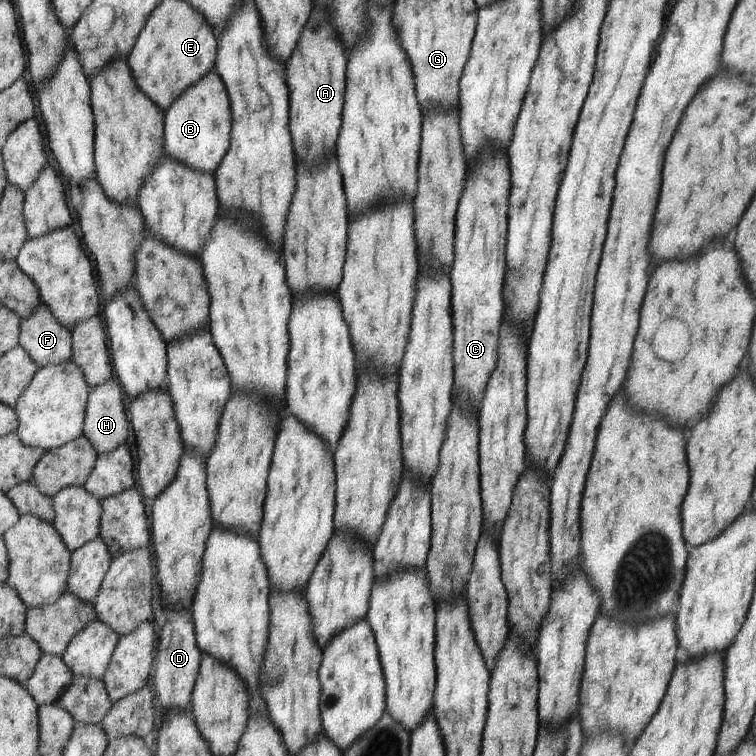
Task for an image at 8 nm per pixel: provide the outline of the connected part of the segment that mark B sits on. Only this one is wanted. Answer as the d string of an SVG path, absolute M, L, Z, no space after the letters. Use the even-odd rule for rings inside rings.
M217 72L190 86L165 112L166 154L196 171L215 172L230 149L231 99Z

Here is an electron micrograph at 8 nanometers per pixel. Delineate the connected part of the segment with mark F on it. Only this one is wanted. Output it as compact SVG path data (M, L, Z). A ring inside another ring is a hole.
M45 304L28 318L22 320L20 345L42 369L59 365L74 357L72 331L55 318L54 312Z

